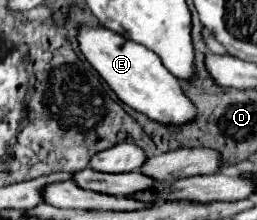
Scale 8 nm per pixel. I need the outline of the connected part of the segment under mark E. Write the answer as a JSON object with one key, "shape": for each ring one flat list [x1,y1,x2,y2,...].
{"shape":[[82,27,78,41,84,57,100,73,100,77,104,77,104,81,110,85,110,89,118,95,122,103,162,125,182,127,196,121,194,103,188,99,180,81,162,65,162,59,154,51,134,41,126,41,122,35,102,27]]}

